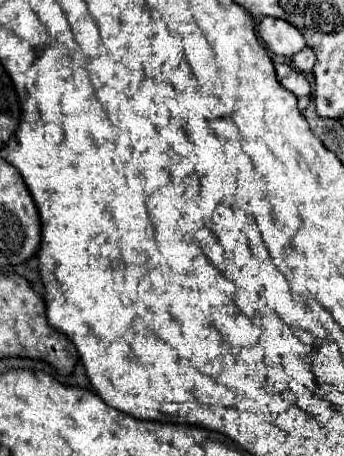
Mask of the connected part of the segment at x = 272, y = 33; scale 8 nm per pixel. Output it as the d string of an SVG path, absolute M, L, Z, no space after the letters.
M265 17L259 23L259 35L267 43L269 51L273 51L275 55L293 57L307 47L301 31L283 19Z

